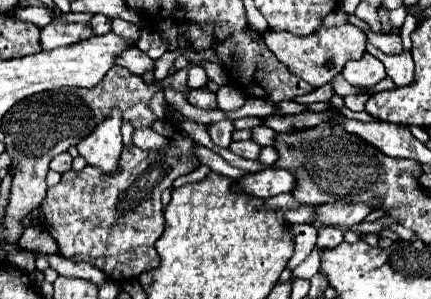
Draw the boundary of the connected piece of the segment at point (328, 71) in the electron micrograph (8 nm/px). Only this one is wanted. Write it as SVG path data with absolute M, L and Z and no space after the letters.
M341 24L341 26L333 26L333 28L319 28L317 34L311 34L307 38L299 38L287 32L273 32L267 30L263 34L263 40L267 44L267 48L279 58L279 62L283 62L291 74L295 74L297 78L303 78L305 82L309 82L311 86L319 88L327 82L331 82L345 66L347 60L359 60L365 54L367 48L367 34L355 26L355 24Z

